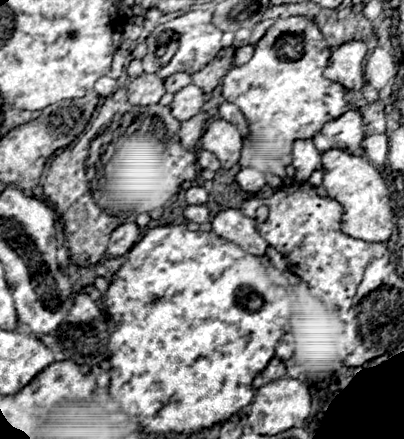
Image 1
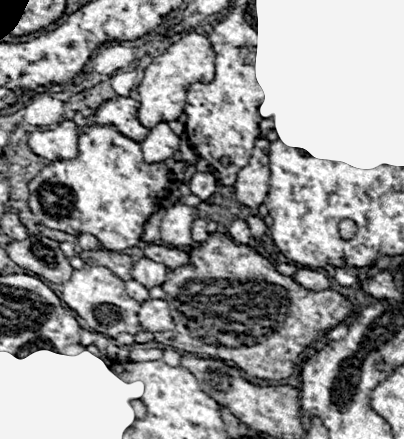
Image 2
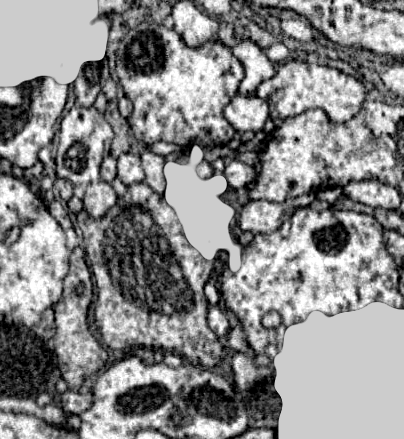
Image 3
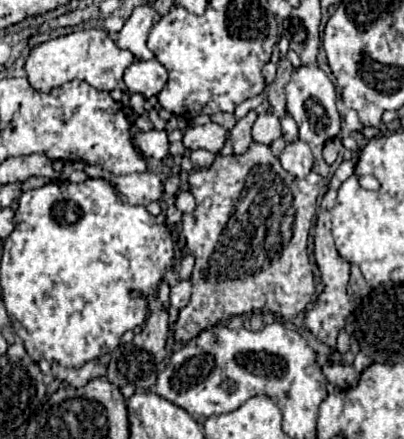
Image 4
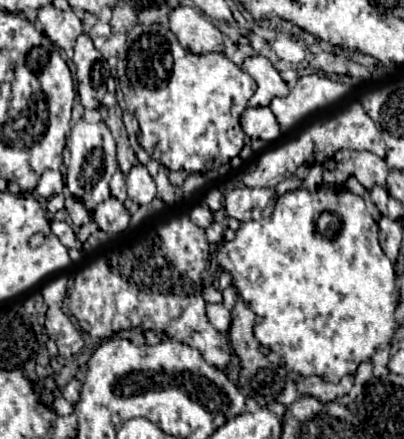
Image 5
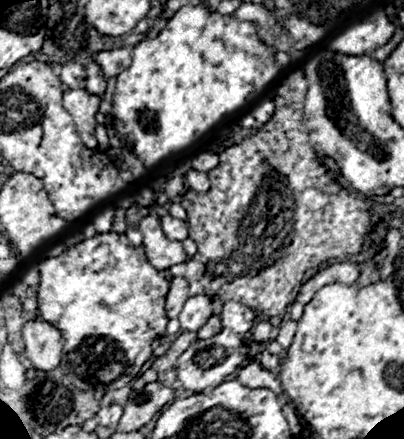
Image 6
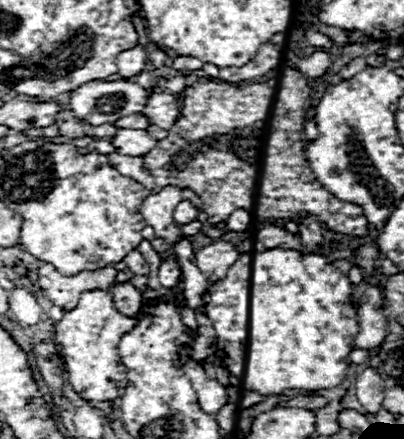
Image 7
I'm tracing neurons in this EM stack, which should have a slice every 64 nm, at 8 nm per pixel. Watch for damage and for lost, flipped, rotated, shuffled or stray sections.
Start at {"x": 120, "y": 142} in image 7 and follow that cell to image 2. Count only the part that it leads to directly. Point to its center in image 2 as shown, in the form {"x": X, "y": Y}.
{"x": 152, "y": 274}

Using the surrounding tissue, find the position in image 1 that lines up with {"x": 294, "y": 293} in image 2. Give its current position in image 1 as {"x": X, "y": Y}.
{"x": 115, "y": 223}

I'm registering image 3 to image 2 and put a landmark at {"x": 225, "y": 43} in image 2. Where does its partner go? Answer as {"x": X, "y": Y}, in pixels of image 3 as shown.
{"x": 368, "y": 117}

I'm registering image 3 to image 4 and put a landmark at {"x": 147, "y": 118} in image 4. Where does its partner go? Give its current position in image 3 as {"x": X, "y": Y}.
{"x": 247, "y": 148}

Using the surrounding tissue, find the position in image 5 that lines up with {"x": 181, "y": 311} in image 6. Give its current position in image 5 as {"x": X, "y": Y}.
{"x": 147, "y": 171}

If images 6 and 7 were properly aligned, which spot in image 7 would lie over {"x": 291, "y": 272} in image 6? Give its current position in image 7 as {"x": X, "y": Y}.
{"x": 235, "y": 101}

